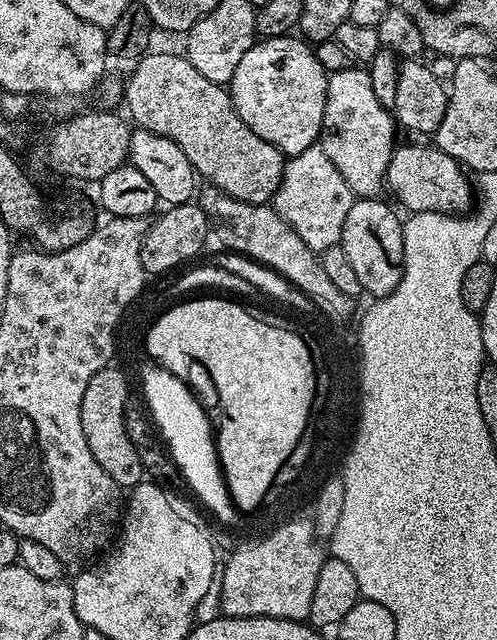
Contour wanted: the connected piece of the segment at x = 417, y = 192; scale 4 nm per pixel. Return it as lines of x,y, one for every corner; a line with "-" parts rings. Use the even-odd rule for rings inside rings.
398,145
387,164
385,185
388,193
391,192
397,197
396,205
402,211
405,209
405,212
409,214
439,212
440,214
465,216
475,206
475,186
474,183
473,186
469,183
468,176
470,177
460,162
456,162
445,152
438,150
436,145

